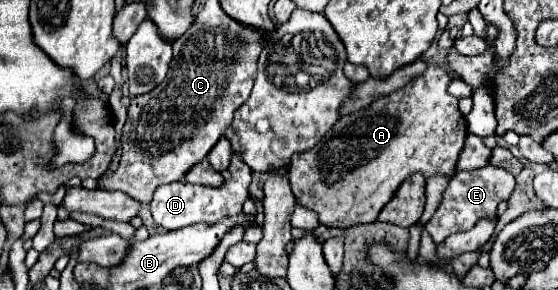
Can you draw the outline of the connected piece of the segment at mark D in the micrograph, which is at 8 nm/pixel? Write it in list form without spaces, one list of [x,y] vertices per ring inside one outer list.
[[[232,153],[230,161],[230,179],[224,181],[220,187],[206,187],[206,185],[192,185],[186,181],[176,181],[170,185],[160,185],[154,193],[154,199],[150,203],[152,217],[156,225],[162,225],[164,229],[180,229],[192,223],[216,223],[226,217],[236,217],[242,213],[242,205],[248,199],[248,187],[252,183],[252,169],[242,161],[240,153]]]

